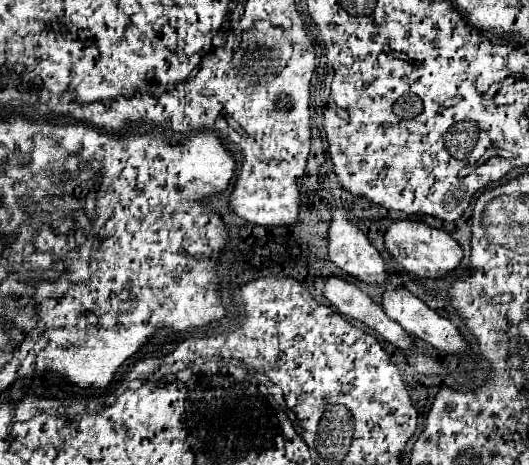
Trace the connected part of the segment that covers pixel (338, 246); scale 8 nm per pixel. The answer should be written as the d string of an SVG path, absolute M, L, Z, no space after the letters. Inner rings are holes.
M333 209L331 213L331 227L329 227L329 259L347 275L357 277L359 281L365 281L369 285L381 285L387 281L387 269L385 263L379 255L379 251L371 245L371 241L363 235L363 231L359 231L359 227L347 217L345 209Z

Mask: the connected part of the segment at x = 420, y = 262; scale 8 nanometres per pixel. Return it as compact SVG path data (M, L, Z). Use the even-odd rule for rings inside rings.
M397 219L389 225L385 231L385 247L395 257L397 263L401 263L409 273L415 273L419 277L445 277L449 271L459 267L463 251L459 243L443 229L429 227L423 221L413 219Z

